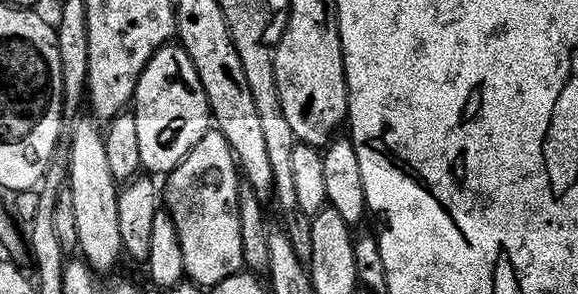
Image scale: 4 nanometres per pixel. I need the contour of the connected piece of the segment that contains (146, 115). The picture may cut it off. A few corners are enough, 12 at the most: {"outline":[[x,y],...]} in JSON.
{"outline":[[180,43],[133,91],[141,166],[172,172],[210,131],[195,62]]}

